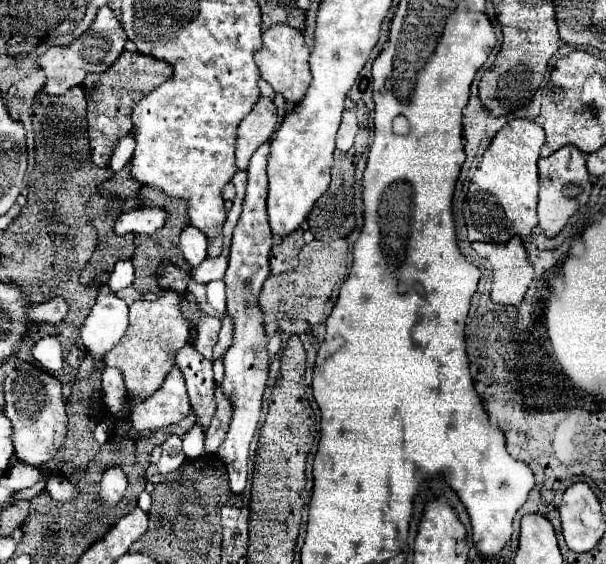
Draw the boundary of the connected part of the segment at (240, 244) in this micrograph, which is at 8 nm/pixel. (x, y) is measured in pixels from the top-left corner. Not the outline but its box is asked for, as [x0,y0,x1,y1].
[221,142,273,495]

